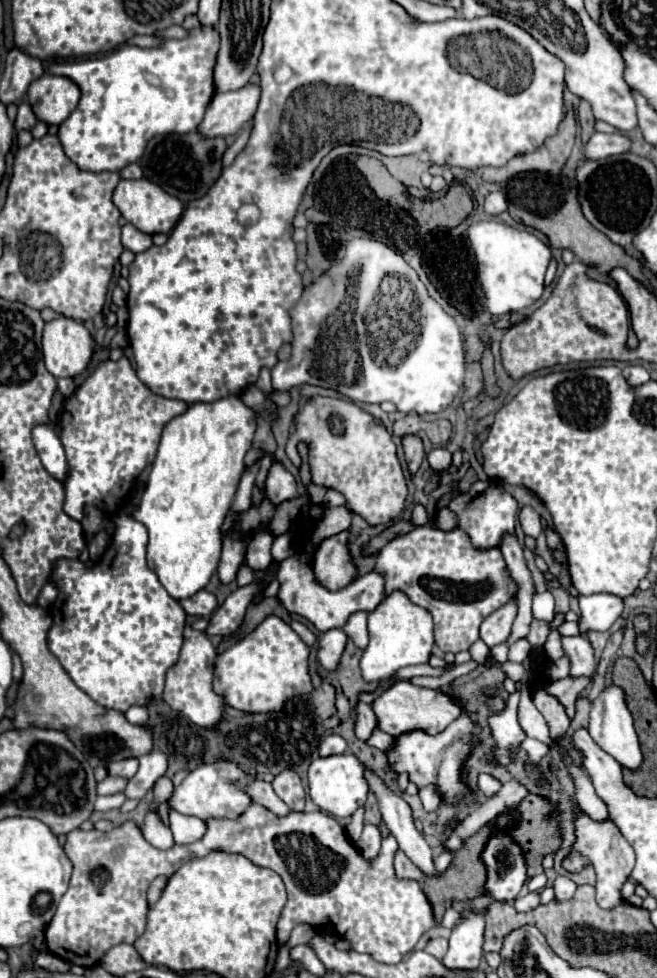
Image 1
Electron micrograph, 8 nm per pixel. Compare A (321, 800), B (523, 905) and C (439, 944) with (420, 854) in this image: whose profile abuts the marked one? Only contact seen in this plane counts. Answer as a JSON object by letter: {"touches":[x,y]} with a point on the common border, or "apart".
{"A":{"touches":[365,779]},"B":"apart","C":"apart"}

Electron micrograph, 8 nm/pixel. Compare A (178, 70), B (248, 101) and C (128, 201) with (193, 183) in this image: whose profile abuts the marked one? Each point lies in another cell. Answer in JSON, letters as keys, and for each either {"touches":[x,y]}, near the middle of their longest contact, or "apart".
{"A":{"touches":[160,135]},"B":{"touches":[210,138]},"C":{"touches":[163,190]}}

